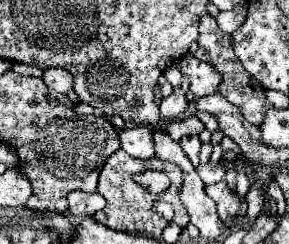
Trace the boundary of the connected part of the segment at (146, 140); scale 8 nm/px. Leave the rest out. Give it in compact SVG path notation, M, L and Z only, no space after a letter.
M136 125L120 131L122 149L136 159L152 159L154 157L154 139L152 131L146 125Z

